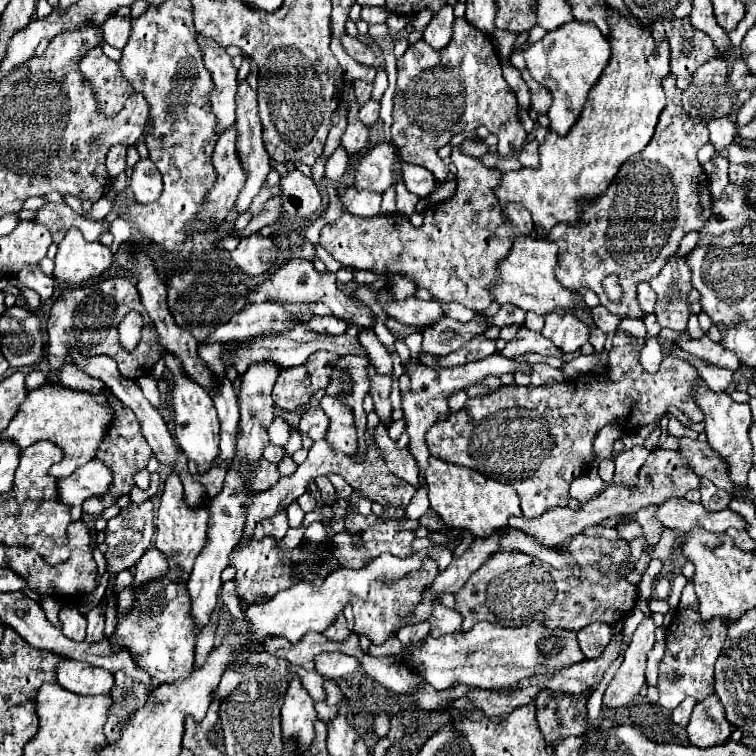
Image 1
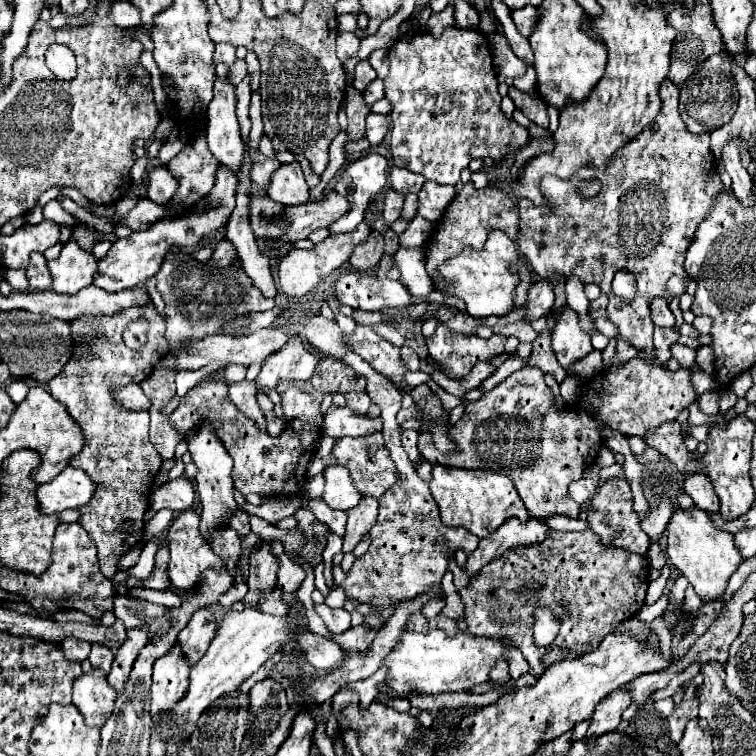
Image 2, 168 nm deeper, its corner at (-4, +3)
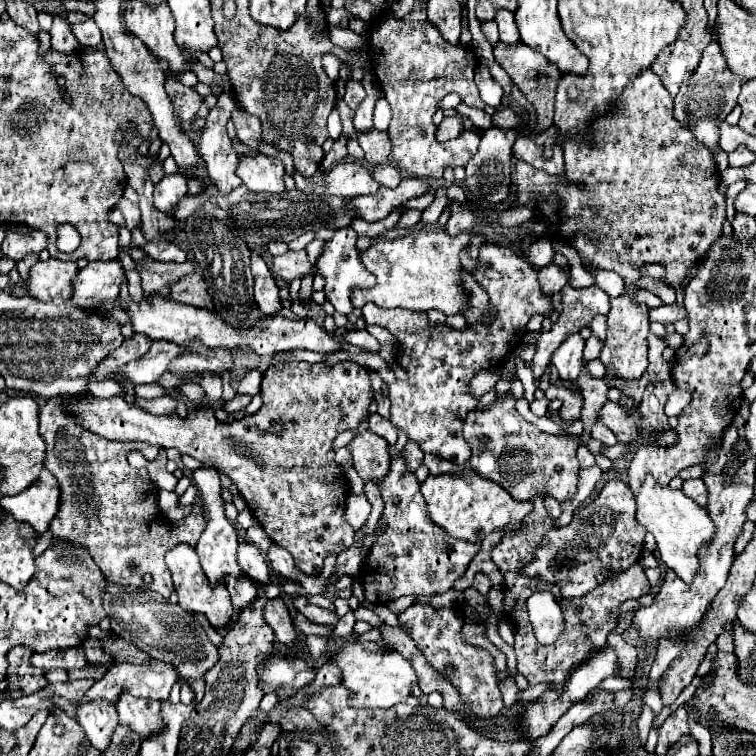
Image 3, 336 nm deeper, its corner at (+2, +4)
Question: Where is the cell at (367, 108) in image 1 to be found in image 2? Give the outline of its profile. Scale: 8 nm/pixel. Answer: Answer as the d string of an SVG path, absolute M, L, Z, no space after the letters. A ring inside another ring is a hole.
M369 112L369 116L367 116L367 140L371 142L371 146L379 146L385 140L387 130L389 130L387 116Z

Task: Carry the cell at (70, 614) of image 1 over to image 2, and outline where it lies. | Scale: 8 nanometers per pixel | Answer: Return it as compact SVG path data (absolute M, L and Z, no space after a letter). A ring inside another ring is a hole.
M65 638L61 644L61 650L65 654L67 660L71 662L83 662L89 656L91 644L85 640L77 640L77 638Z

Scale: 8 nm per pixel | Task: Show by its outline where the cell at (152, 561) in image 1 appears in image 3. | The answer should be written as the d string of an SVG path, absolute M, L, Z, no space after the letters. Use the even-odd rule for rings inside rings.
M123 691L119 693L115 707L119 713L119 723L133 727L141 735L141 739L145 739L145 735L149 735L149 731L157 727L159 703L153 699L133 697L129 691Z

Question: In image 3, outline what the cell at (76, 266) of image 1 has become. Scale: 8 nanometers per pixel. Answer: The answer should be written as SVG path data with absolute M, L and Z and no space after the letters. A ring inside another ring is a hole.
M47 259L39 261L31 269L31 277L27 281L27 293L39 299L59 299L73 295L73 279L79 267L75 261Z

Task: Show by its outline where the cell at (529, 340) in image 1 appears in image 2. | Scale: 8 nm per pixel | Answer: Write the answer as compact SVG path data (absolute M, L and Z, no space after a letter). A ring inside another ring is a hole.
M519 320L515 324L505 324L505 326L499 326L499 328L493 328L495 334L503 334L503 336L515 336L519 338L521 342L535 342L535 330L531 328L529 322L525 320Z

